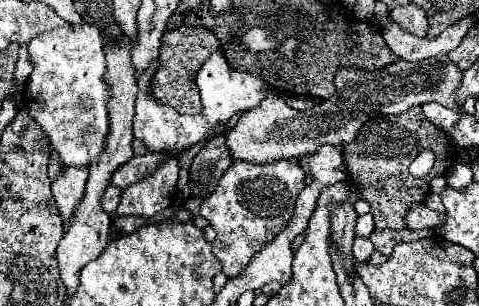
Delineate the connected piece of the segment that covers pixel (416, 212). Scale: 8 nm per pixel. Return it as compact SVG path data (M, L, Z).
M412 204L406 218L404 218L406 226L410 230L420 230L420 228L436 228L444 222L444 216L430 210L426 204Z

